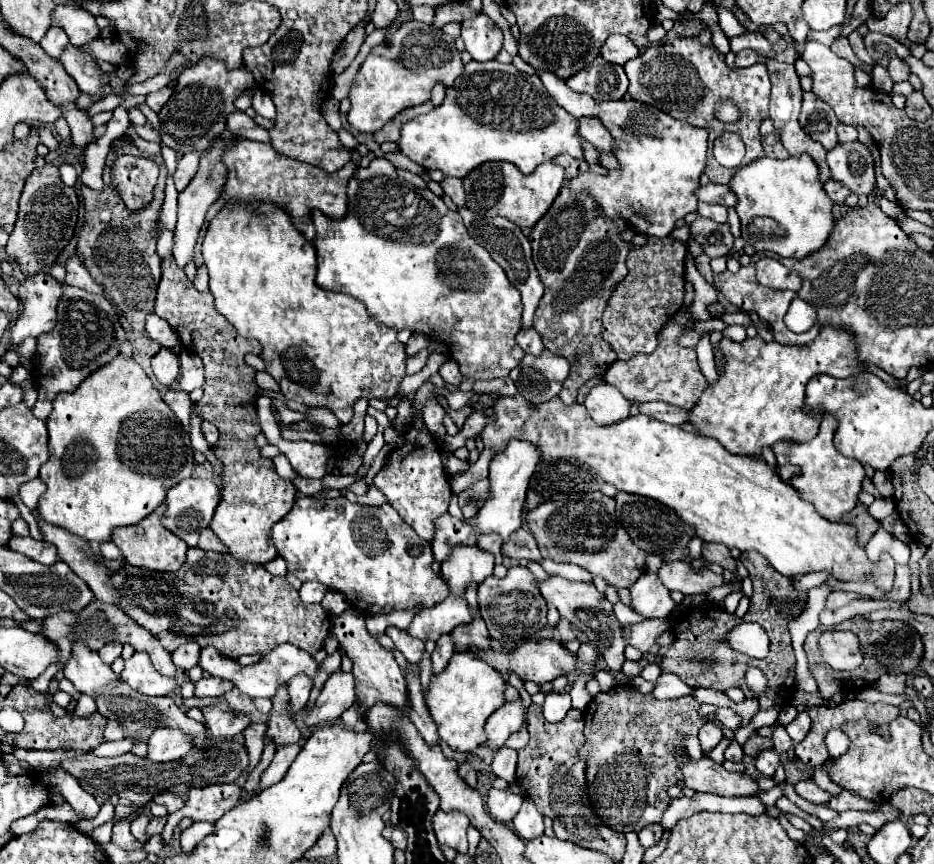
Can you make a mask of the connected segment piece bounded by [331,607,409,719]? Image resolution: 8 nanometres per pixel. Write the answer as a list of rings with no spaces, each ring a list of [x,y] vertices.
[[[353,607],[345,609],[341,615],[331,617],[331,631],[337,635],[339,645],[345,651],[345,655],[353,661],[353,675],[357,679],[357,699],[363,703],[361,705],[361,719],[363,719],[363,713],[367,711],[367,707],[371,707],[377,701],[391,703],[399,709],[409,707],[405,675],[399,669],[397,661],[393,659],[393,653],[389,653],[385,647],[381,647],[381,643],[373,635],[369,635],[369,631],[365,627],[363,613],[355,611]]]

